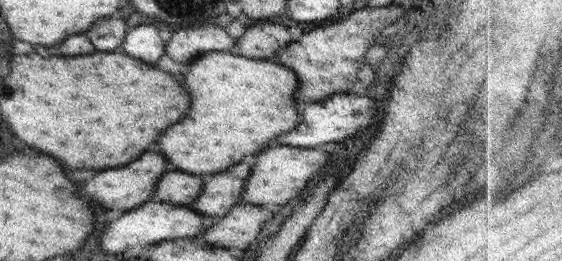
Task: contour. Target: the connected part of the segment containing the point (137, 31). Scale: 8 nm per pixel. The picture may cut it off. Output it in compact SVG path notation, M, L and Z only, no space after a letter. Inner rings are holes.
M142 24L126 34L122 52L126 52L128 56L132 56L136 60L146 62L146 64L148 62L156 64L164 56L164 40L160 38L158 28Z

